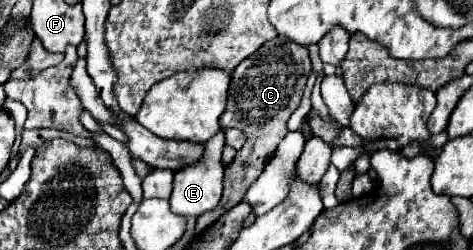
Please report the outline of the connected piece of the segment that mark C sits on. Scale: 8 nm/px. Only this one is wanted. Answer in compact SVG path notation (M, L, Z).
M287 38L265 42L255 54L245 58L233 70L233 78L229 86L229 102L227 102L227 110L221 116L221 126L239 128L249 136L249 140L237 152L235 162L225 170L223 198L219 206L209 214L203 214L201 218L197 218L197 234L199 230L205 230L207 226L211 226L211 222L215 222L225 210L239 204L245 192L249 190L249 186L257 180L257 176L261 174L261 166L257 166L257 162L265 162L277 150L277 144L281 142L281 138L287 134L285 122L301 102L309 70L311 70L311 62L309 62L307 48L297 46L297 42Z

